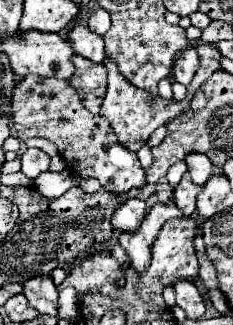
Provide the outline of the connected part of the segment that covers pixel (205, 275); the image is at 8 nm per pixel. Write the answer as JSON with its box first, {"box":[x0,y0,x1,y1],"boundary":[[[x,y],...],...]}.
{"box":[194,228,216,288],"boundary":[[[198,228],[198,232],[196,232],[196,236],[194,236],[194,248],[196,248],[198,262],[200,262],[198,278],[204,282],[206,288],[216,288],[216,272],[214,272],[212,262],[210,262],[208,256],[206,256],[206,252],[204,252],[204,242],[202,242],[202,230],[200,230],[200,228]]]}

